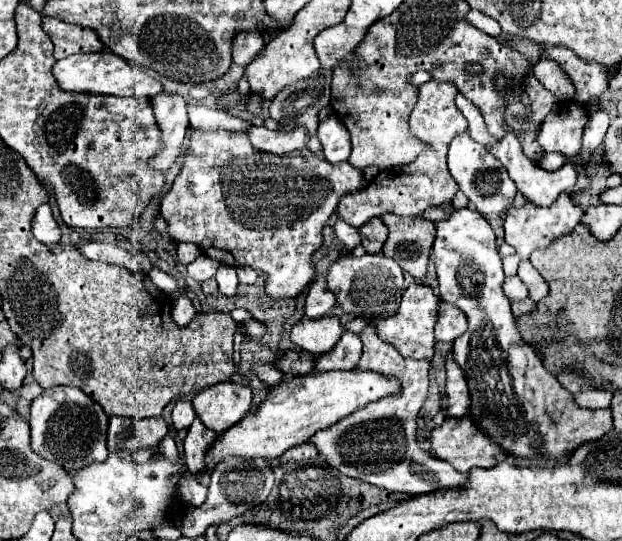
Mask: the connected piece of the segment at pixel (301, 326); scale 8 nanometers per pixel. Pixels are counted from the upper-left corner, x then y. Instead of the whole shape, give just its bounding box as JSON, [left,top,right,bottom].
[291,316,341,354]

